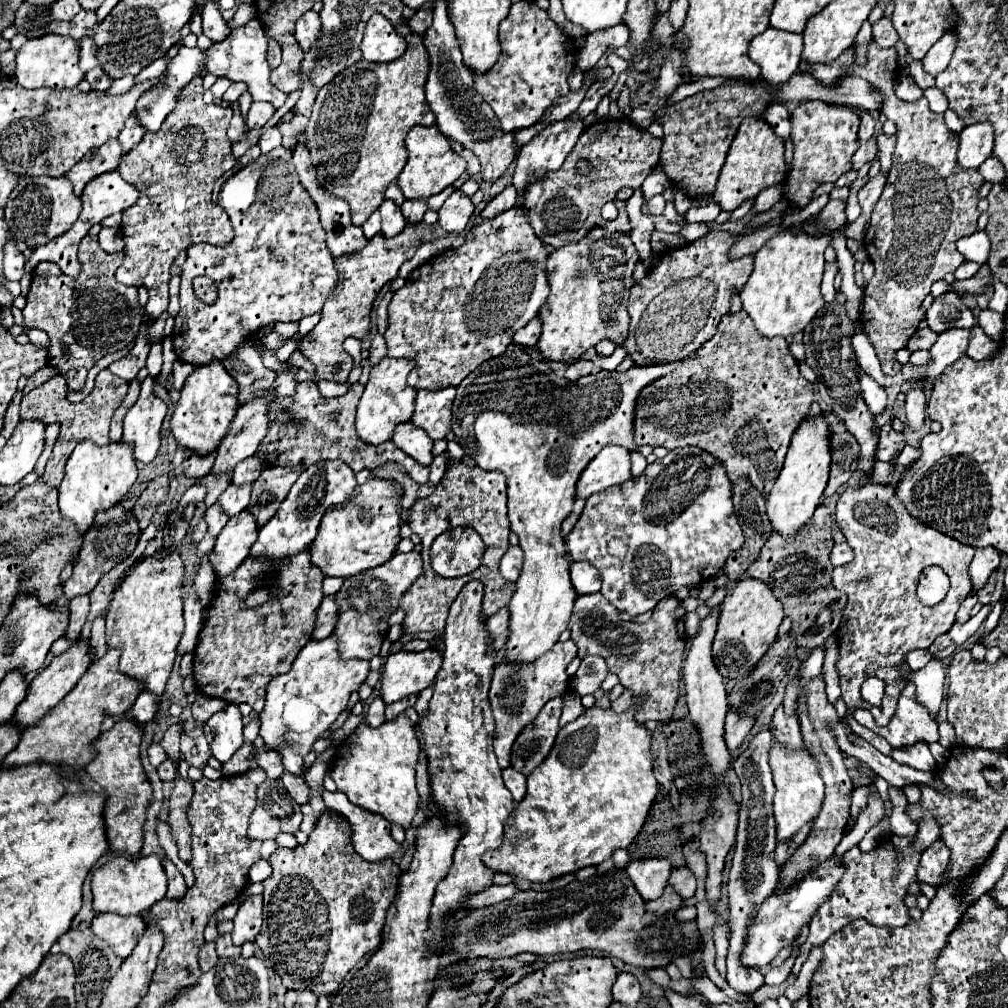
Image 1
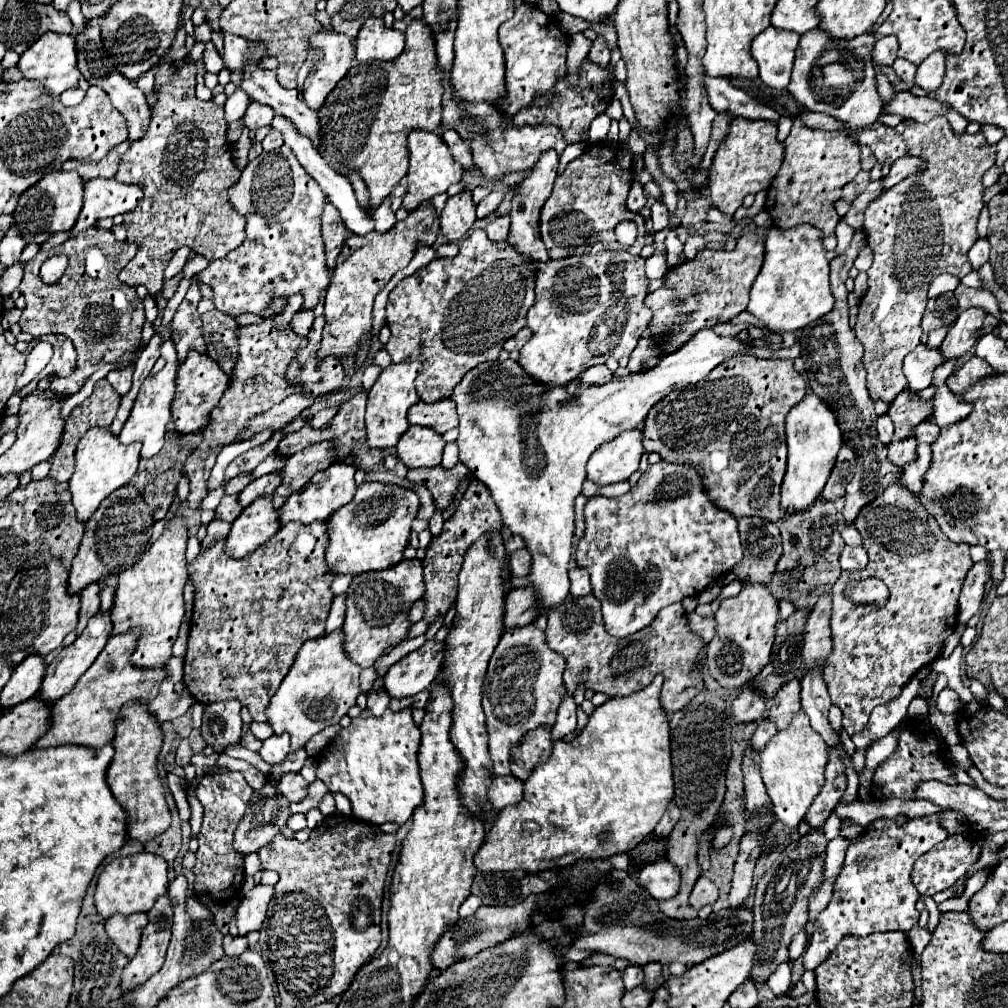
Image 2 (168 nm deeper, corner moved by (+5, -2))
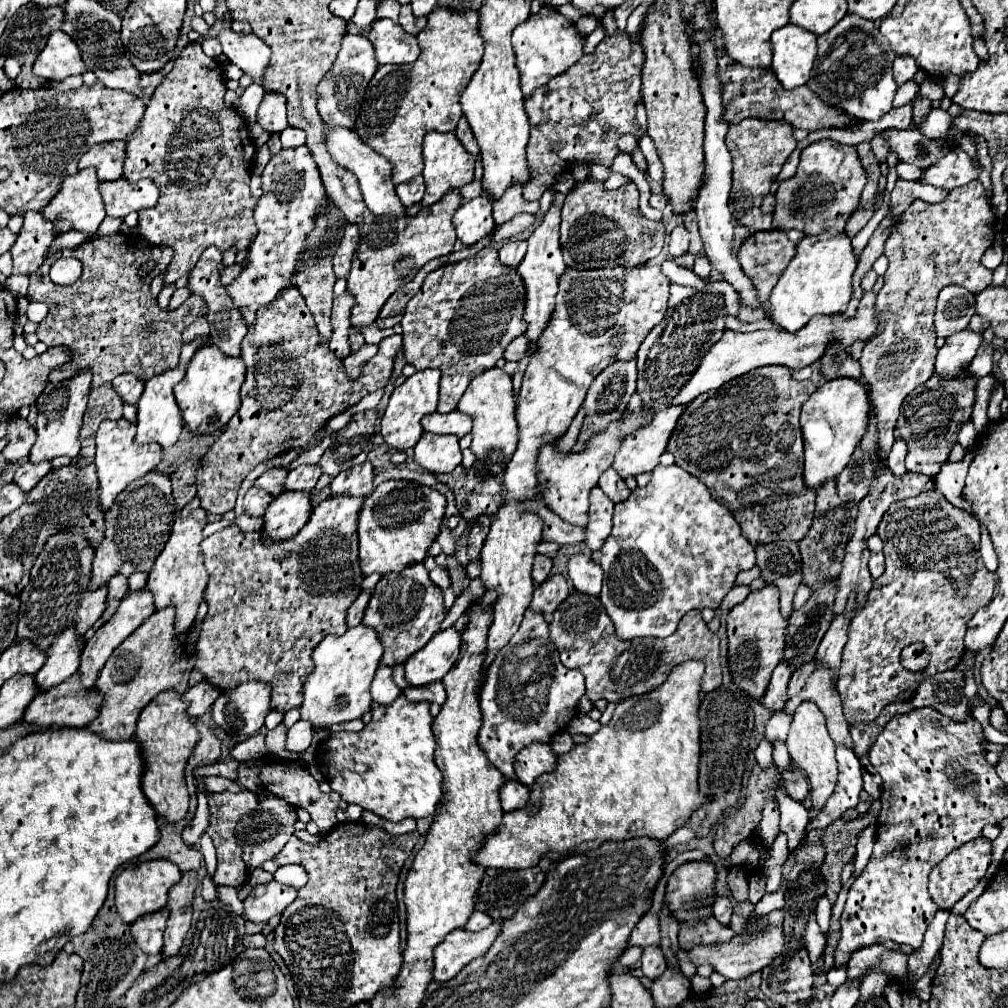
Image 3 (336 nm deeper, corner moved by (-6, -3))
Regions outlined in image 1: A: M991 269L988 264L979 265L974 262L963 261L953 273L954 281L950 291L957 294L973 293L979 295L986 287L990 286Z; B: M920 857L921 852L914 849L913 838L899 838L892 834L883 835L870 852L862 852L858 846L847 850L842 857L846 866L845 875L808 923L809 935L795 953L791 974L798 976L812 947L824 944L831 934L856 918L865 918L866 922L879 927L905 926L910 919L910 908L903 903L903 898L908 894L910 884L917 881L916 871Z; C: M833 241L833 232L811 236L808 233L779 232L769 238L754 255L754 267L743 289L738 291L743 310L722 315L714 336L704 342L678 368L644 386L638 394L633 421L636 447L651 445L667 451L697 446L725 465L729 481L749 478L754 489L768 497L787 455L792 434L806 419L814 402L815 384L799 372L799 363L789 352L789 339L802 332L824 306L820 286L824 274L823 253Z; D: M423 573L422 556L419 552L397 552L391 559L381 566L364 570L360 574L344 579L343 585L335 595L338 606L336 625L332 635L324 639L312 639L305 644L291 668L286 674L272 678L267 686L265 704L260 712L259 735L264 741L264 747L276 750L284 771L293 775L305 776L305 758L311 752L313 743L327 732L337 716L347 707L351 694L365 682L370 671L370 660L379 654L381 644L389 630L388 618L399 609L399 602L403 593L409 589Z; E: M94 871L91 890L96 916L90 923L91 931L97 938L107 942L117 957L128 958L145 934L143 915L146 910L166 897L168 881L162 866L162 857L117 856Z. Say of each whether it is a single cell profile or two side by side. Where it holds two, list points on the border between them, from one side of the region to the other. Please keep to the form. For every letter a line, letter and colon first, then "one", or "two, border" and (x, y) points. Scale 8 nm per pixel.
A: two, border (980, 265), (971, 277), (954, 279)
B: one
C: two, border (743, 309), (750, 317), (754, 328), (761, 335), (769, 338), (781, 336), (788, 340)
D: two, border (332, 634), (336, 640), (337, 652), (343, 659), (361, 658), (369, 661)
E: two, border (96, 913), (111, 912), (119, 915), (140, 914), (142, 916)

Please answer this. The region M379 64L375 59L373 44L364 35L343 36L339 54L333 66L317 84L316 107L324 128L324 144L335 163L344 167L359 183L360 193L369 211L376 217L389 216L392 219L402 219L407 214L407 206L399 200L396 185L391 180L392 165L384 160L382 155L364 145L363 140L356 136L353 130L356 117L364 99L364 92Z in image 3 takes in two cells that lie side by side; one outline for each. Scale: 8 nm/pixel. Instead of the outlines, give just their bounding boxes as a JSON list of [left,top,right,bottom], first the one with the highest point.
[[316,35,379,130],[323,123,407,219]]

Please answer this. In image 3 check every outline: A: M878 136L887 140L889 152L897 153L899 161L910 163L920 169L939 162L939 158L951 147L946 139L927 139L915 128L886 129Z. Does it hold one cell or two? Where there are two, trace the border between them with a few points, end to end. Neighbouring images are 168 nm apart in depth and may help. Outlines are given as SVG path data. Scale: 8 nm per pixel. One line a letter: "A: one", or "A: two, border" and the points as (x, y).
A: one

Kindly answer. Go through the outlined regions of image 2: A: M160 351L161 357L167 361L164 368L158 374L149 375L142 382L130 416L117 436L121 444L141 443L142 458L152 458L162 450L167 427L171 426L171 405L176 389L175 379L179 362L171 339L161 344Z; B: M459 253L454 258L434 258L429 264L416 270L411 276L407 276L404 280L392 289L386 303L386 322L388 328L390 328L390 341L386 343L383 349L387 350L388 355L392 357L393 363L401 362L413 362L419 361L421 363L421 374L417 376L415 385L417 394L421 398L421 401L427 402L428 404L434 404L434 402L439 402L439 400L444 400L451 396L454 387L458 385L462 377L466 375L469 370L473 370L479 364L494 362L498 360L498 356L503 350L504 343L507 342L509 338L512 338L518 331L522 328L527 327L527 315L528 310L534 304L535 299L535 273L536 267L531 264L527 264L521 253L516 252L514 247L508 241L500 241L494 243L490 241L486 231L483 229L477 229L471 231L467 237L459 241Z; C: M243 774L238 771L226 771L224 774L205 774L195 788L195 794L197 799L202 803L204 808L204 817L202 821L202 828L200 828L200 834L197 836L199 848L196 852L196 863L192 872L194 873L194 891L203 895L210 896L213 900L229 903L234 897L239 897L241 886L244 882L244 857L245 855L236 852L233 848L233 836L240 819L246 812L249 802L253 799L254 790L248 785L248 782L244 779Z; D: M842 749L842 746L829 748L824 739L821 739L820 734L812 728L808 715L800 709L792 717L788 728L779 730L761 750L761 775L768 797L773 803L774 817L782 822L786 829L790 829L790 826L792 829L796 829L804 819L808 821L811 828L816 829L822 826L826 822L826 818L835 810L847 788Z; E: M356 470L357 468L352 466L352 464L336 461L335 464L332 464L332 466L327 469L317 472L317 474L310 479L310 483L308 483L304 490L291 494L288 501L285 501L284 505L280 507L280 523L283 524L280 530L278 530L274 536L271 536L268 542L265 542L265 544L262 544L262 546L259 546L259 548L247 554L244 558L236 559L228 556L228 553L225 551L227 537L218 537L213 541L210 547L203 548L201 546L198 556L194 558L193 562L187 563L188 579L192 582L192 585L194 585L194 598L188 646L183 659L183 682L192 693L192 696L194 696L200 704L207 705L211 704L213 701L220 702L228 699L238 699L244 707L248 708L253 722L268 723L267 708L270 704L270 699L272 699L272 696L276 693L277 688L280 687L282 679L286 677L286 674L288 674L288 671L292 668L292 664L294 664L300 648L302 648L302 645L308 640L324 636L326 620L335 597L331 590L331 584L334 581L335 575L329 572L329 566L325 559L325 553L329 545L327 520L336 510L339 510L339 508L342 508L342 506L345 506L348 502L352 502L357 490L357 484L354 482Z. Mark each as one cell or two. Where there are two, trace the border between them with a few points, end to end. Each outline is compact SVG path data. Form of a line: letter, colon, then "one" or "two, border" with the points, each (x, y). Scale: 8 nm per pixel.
A: one
B: one
C: one
D: two, border (830, 748), (824, 769), (824, 782), (809, 805), (804, 816), (805, 818)
E: two, border (326, 521), (316, 520), (309, 523), (293, 521), (283, 525)

